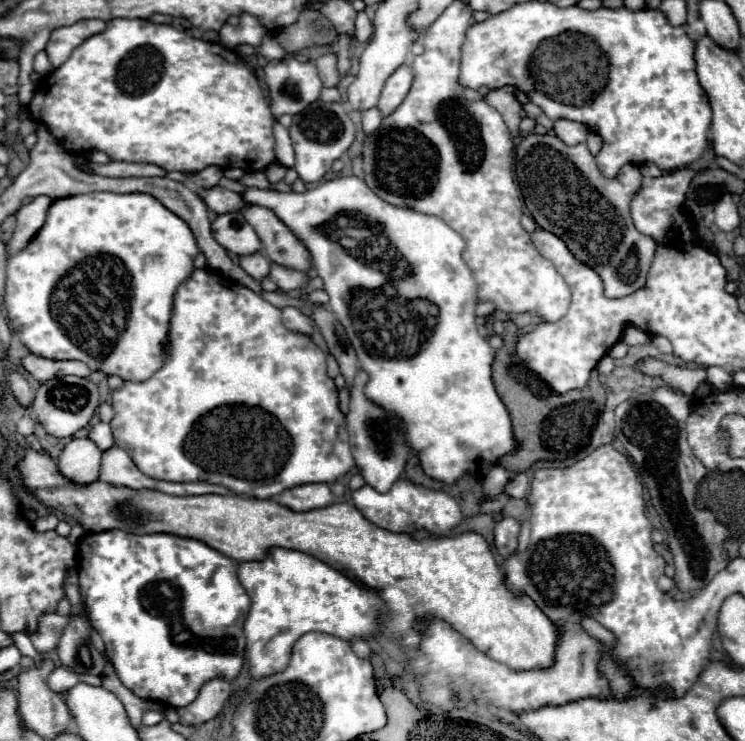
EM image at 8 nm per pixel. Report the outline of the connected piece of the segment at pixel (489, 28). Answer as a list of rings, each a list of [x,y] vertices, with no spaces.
[[[528,1],[528,3],[514,5],[512,9],[508,9],[504,13],[492,15],[492,17],[488,17],[482,23],[474,23],[468,29],[466,41],[462,45],[460,83],[464,87],[470,87],[470,89],[478,89],[482,85],[488,85],[492,89],[512,85],[512,87],[524,91],[528,95],[528,99],[532,103],[536,103],[552,121],[568,119],[568,121],[576,121],[576,123],[586,125],[590,131],[594,131],[602,139],[602,149],[596,155],[596,163],[598,163],[600,173],[606,175],[608,179],[614,179],[620,173],[620,169],[624,165],[628,165],[628,163],[632,163],[632,165],[654,163],[662,171],[672,171],[672,169],[688,167],[690,163],[694,163],[696,159],[702,157],[704,149],[708,147],[708,129],[710,129],[710,121],[712,121],[712,109],[710,109],[710,101],[708,101],[706,91],[698,83],[694,51],[696,51],[696,43],[688,37],[684,27],[670,25],[666,15],[664,15],[664,11],[660,11],[660,9],[638,9],[638,11],[632,11],[628,7],[618,7],[618,9],[600,7],[600,9],[594,9],[594,11],[586,11],[586,9],[580,9],[578,5],[562,9],[562,7],[556,7],[556,5],[548,3],[548,1]]]

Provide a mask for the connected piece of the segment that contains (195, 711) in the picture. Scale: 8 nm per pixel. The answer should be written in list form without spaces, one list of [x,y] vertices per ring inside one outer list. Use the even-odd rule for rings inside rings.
[[[216,677],[216,679],[208,681],[200,689],[200,695],[190,705],[176,707],[180,723],[182,725],[200,725],[200,723],[214,719],[222,711],[228,695],[230,695],[230,681],[228,679]]]

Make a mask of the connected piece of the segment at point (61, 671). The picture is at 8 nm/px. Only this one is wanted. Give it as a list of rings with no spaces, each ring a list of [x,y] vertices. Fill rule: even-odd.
[[[56,667],[46,681],[48,687],[57,693],[63,693],[79,682],[85,682],[94,686],[102,686],[101,677],[88,674],[78,674],[64,667]]]

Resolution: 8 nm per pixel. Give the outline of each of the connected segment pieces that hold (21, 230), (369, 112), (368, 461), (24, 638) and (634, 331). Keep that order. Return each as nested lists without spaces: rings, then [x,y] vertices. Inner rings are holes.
[[[40,195],[36,197],[36,209],[28,209],[28,207],[22,207],[18,211],[18,225],[16,225],[16,231],[10,239],[10,243],[6,245],[6,251],[8,253],[16,253],[16,251],[22,251],[22,247],[26,247],[26,243],[30,243],[30,239],[34,237],[34,233],[42,227],[42,223],[46,221],[46,211],[50,207],[52,199],[46,197],[46,195]]]
[[[370,107],[362,113],[362,127],[366,131],[366,135],[374,133],[378,127],[380,127],[380,121],[382,121],[382,113],[378,107]]]
[[[358,371],[354,379],[354,387],[350,391],[350,411],[346,415],[346,429],[350,433],[352,449],[356,449],[352,451],[352,455],[360,475],[370,487],[374,487],[380,493],[386,493],[404,471],[404,465],[410,455],[410,443],[404,437],[406,431],[404,421],[364,395],[366,383],[368,383],[368,375],[364,371]]]
[[[15,633],[12,634],[12,638],[23,656],[32,657],[34,661],[40,661],[40,654],[34,648],[28,633]]]
[[[628,325],[628,327],[624,329],[624,333],[622,333],[622,341],[624,341],[626,345],[646,345],[646,343],[648,343],[648,335],[646,335],[642,329]]]

